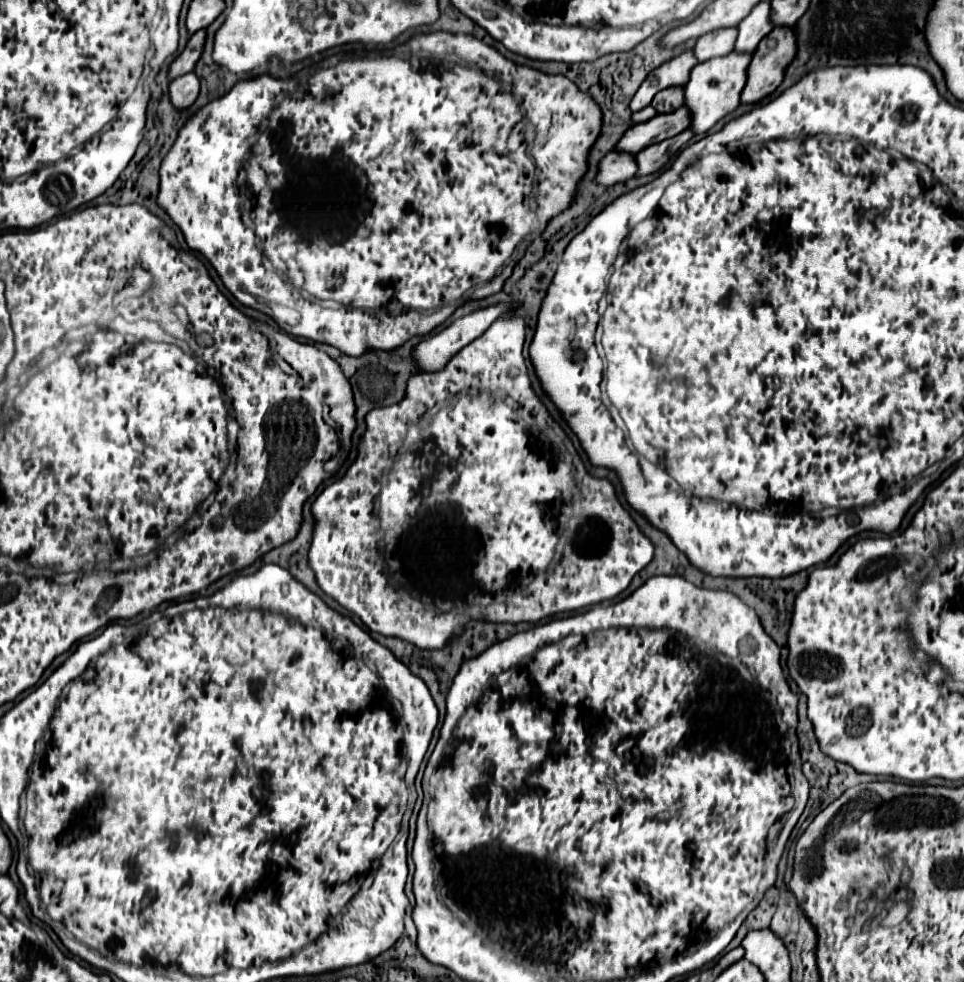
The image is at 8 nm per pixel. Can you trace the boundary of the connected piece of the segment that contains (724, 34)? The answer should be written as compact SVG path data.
M731 27L731 29L717 29L717 31L711 31L703 37L697 39L697 45L693 49L695 53L695 59L699 63L711 59L711 57L721 57L721 55L727 55L733 51L733 45L735 45L735 37L737 37L737 29Z

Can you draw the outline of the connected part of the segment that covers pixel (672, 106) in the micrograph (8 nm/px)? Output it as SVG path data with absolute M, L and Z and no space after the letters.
M669 87L659 91L653 97L651 107L655 107L657 113L671 113L683 105L683 87Z

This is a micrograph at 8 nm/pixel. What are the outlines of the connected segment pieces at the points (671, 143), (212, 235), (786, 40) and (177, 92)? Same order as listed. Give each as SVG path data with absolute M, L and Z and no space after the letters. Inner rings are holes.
M685 129L683 133L679 133L677 137L671 137L671 139L665 139L661 143L655 143L655 145L649 145L647 149L639 151L637 153L637 173L635 177L645 177L645 175L651 175L651 173L657 173L661 171L669 159L683 147L691 141L691 129Z
M439 31L437 33L425 34L425 33L417 33L413 37L413 41L409 41L407 45L403 45L403 47L399 47L399 51L405 51L405 53L415 53L415 51L431 51L435 50L435 53L431 53L431 57L421 57L421 55L417 55L417 57L409 57L409 59L397 59L397 57L375 57L375 59L349 59L349 61L341 61L337 67L333 67L333 69L329 69L329 71L319 71L319 73L315 73L305 85L301 85L293 95L289 95L289 97L285 97L283 101L277 101L281 95L287 94L289 89L295 89L300 83L303 83L308 77L311 76L308 71L313 71L316 69L316 65L313 65L309 68L305 68L296 76L290 77L286 80L282 79L273 79L273 77L269 77L269 75L263 75L263 77L257 77L257 79L253 79L253 81L239 81L239 83L235 83L235 87L225 95L225 97L221 97L221 99L215 99L215 101L211 101L211 103L207 103L203 109L199 109L187 123L185 123L185 127L179 131L179 137L177 137L177 141L175 141L175 145L171 147L171 151L167 153L167 157L163 159L163 163L161 163L161 171L159 171L159 175L161 175L161 189L159 189L159 197L157 197L157 203L169 213L169 217L179 225L179 229L183 231L183 235L185 235L185 241L187 241L187 245L191 247L191 249L195 249L195 251L201 251L209 261L211 261L211 265L217 269L217 273L219 273L219 277L221 277L221 281L225 283L225 287L235 295L235 299L237 301L241 301L243 305L247 305L247 307L253 307L253 309L257 309L257 311L261 311L261 313L265 313L265 315L269 315L269 317L273 317L275 321L277 321L277 325L281 325L287 333L291 333L291 335L297 335L297 337L307 337L307 339L313 339L313 341L317 341L317 343L327 343L327 345L333 345L333 347L337 347L337 349L341 349L343 353L347 353L347 355L353 355L353 357L359 357L361 353L365 353L367 349L395 349L395 347L399 347L399 345L403 345L407 339L411 339L413 335L427 335L431 329L435 329L437 325L441 325L447 317L451 316L455 309L461 305L461 303L465 303L467 299L477 299L477 297L485 297L485 295L491 295L491 293L497 293L499 289L501 289L501 285L503 285L503 281L497 281L495 283L495 271L497 271L497 267L501 267L509 257L511 257L511 253L513 253L513 249L515 249L515 245L523 239L523 237L527 237L531 231L533 231L533 227L535 227L535 221L533 221L533 213L535 213L535 219L539 219L539 227L544 228L547 225L547 221L552 219L555 215L559 214L559 211L563 211L569 203L571 203L571 195L575 193L575 187L577 187L577 181L583 177L583 173L587 171L587 153L589 153L589 149L591 149L591 145L595 143L595 139L597 139L597 135L599 135L599 129L601 129L601 111L599 111L599 107L597 107L597 103L587 95L587 93L581 93L575 85L573 85L573 81L569 81L567 77L563 77L563 75L545 75L545 73L541 73L541 71L535 71L535 69L529 69L529 67L519 67L519 65L515 65L513 61L509 61L509 59L505 59L501 53L497 53L495 49L491 49L491 47L487 47L487 45L483 45L483 42L472 35L467 35L464 33L452 34L447 33L447 31ZM446 55L457 55L457 57L461 57L463 59L463 63L467 65L467 67L461 67L459 63L457 65L453 65L453 67L443 67L443 63L427 63L427 61L443 61L443 57ZM499 81L501 83L505 83L505 85L509 85L509 93L503 93L501 91L501 87L499 87ZM275 113L309 113L309 123L313 125L313 161L309 161L309 165L303 165L303 161L299 161L299 157L295 157L295 153L299 153L299 149L303 149L303 129L307 129L307 125L303 125L303 121L295 121L295 125L291 125L291 133L287 133L287 121L279 121L279 117L275 117ZM263 117L269 117L269 133L265 133L265 135L261 135L259 137L259 141L255 143L255 147L253 147L253 157L247 161L247 167L245 167L245 171L247 171L247 175L249 175L249 185L251 185L251 189L257 193L257 217L255 217L255 227L257 227L257 231L255 233L251 233L251 229L247 229L245 225L243 225L243 221L241 221L241 211L239 211L239 205L241 205L241 199L239 199L239 187L237 187L237 175L239 175L239 171L243 169L243 166L246 160L243 159L245 155L250 155L252 153L252 146L249 145L248 140L252 135L257 133L257 129L259 129L259 121L263 121ZM521 117L527 117L527 121L531 121L531 125L535 127L535 139L533 139L533 145L531 145L531 155L527 153L527 145L525 145L525 135L523 135L523 129L517 129L519 127L519 121L521 121ZM537 173L537 191L535 191L534 199L535 203L535 211L533 213L529 213L529 199L531 199L531 183L533 183L533 175ZM307 219L307 225L299 225L299 227L303 227L303 229L299 229L299 227L281 227L281 223L285 223L285 221L305 221ZM265 231L273 231L273 235L271 235L271 239L269 241L265 241ZM255 235L257 235L257 239L261 241L261 247L263 247L263 253L259 253L259 245L255 245ZM263 255L267 257L267 259L271 259L271 263L273 263L273 267L275 269L267 269L267 263L263 261ZM315 299L323 299L323 301L337 301L337 303L341 303L341 307L337 307L337 309L333 309L333 307L325 307L325 305L321 305L321 303L315 303Z
M775 27L757 45L747 69L747 85L741 103L751 105L773 93L783 81L783 71L795 57L795 33L789 27Z
M187 73L175 81L171 81L169 85L169 97L171 97L171 105L175 105L179 111L189 109L193 105L193 101L199 95L199 79L195 73Z

